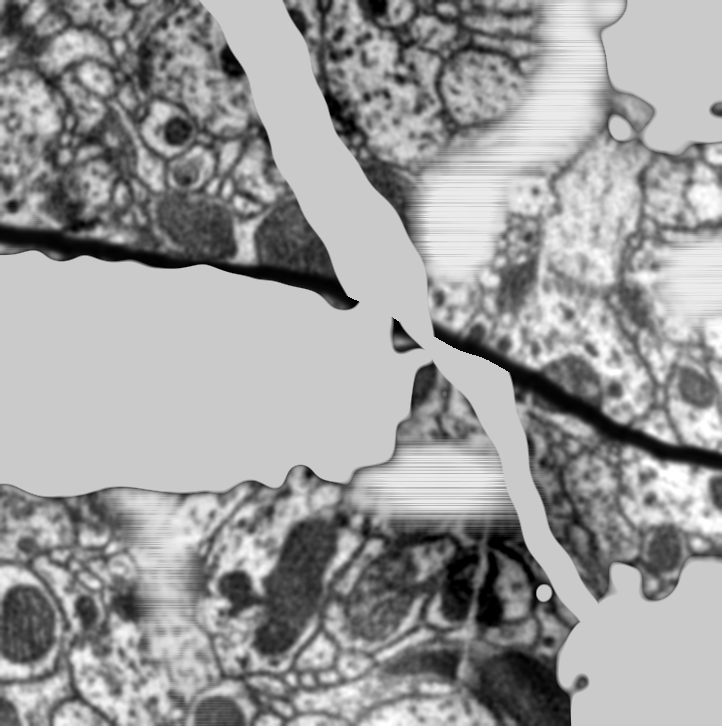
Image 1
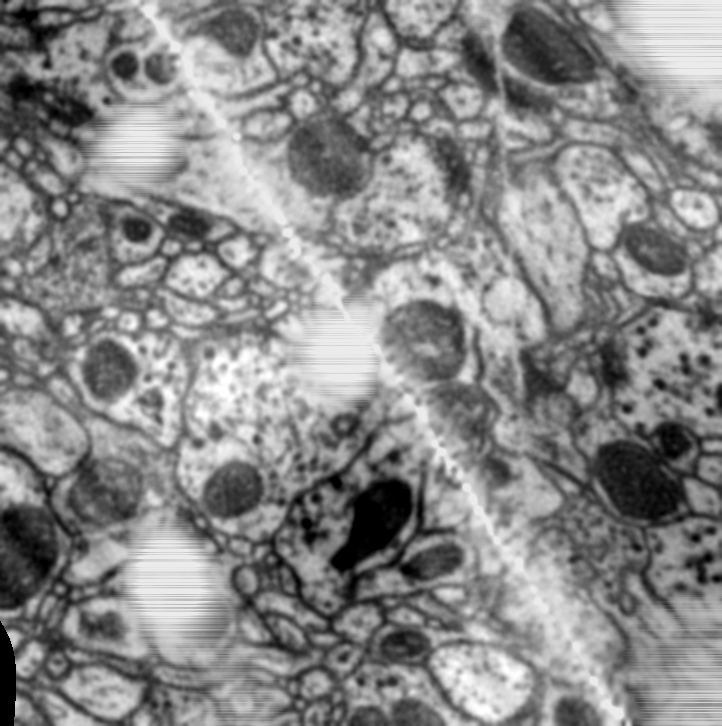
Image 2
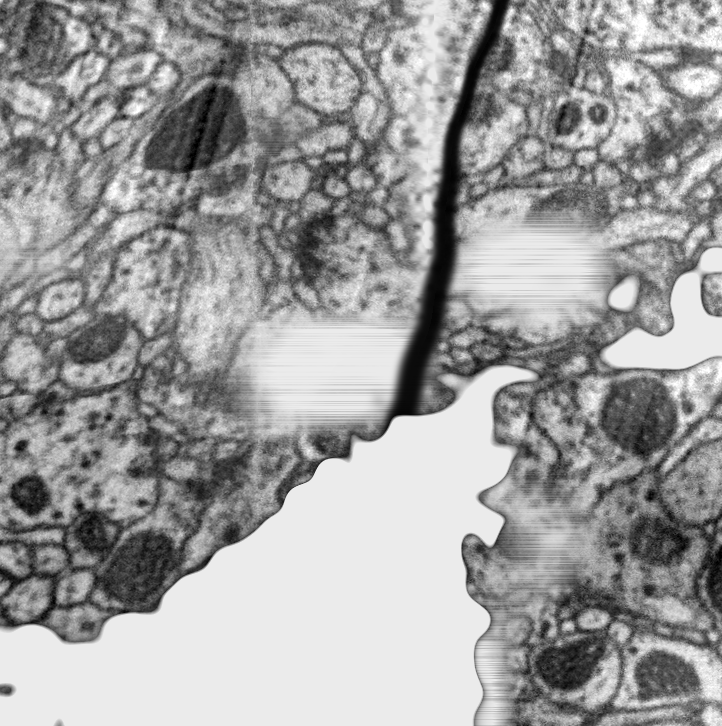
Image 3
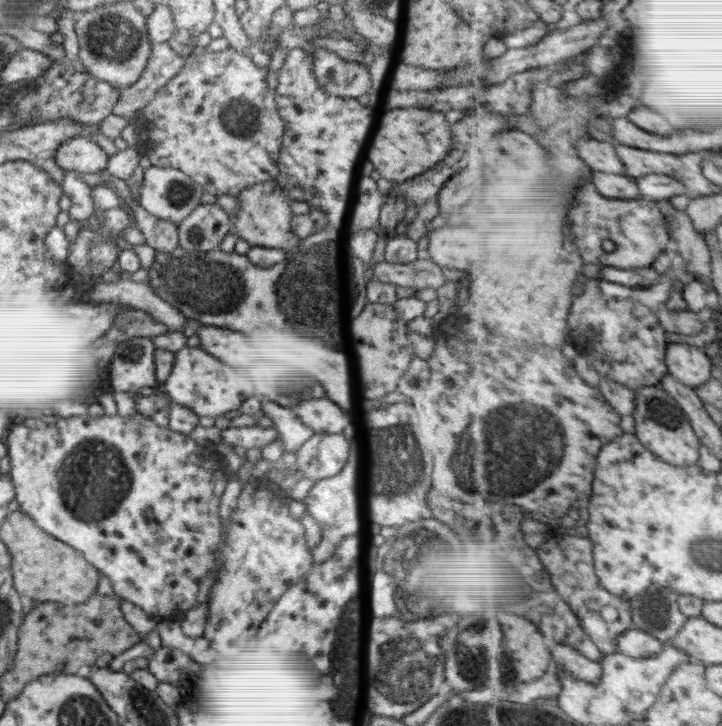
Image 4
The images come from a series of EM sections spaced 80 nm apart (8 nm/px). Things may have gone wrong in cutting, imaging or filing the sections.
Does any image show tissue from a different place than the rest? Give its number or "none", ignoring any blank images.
none

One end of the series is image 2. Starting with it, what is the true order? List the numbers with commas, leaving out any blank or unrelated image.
2, 3, 4, 1

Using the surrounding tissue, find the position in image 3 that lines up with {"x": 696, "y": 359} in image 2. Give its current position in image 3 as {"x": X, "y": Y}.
{"x": 63, "y": 448}

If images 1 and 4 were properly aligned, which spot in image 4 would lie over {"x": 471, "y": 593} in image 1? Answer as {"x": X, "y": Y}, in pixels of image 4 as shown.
{"x": 489, "y": 657}

